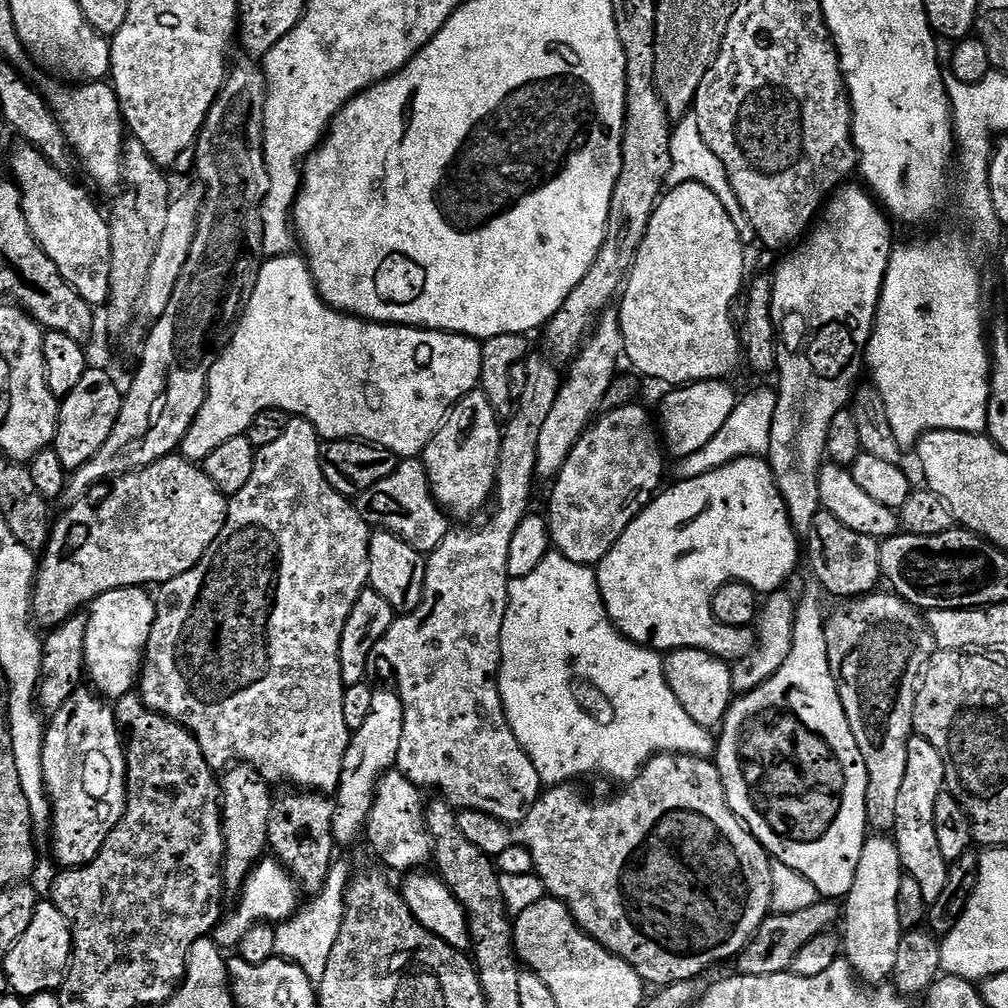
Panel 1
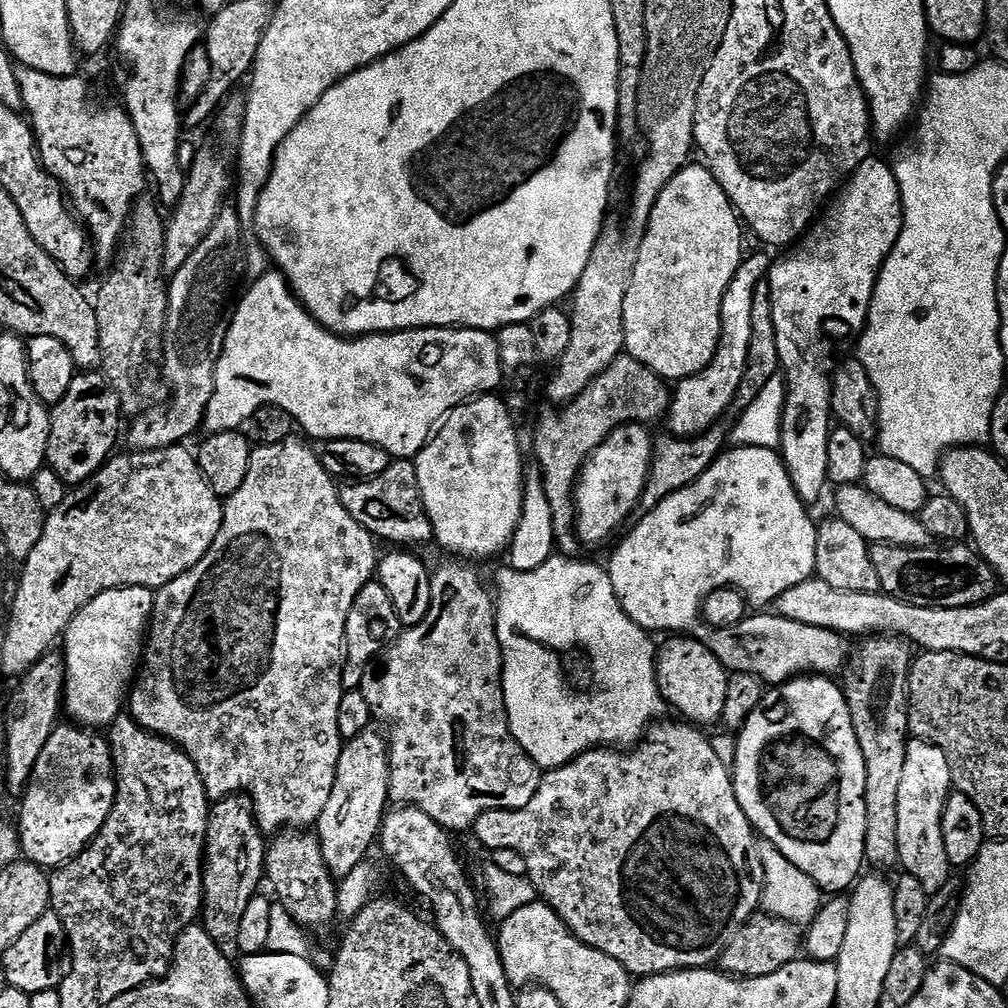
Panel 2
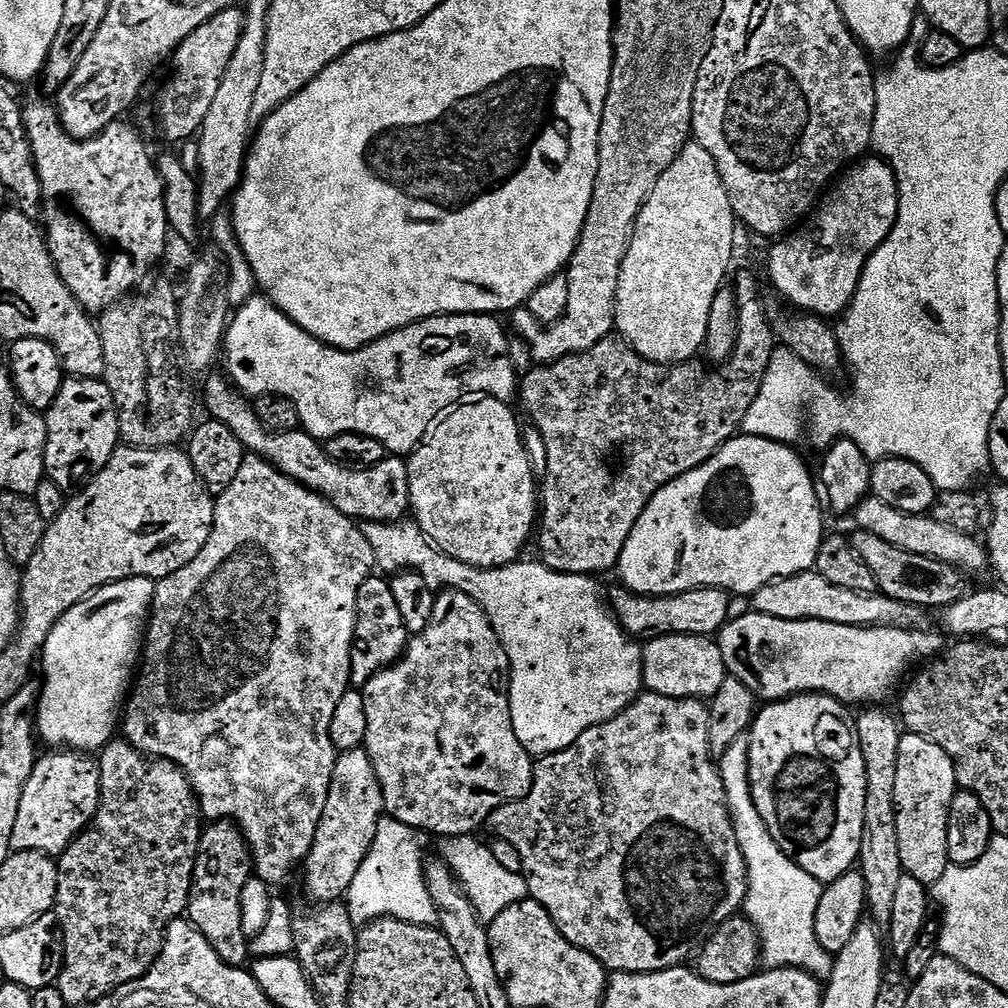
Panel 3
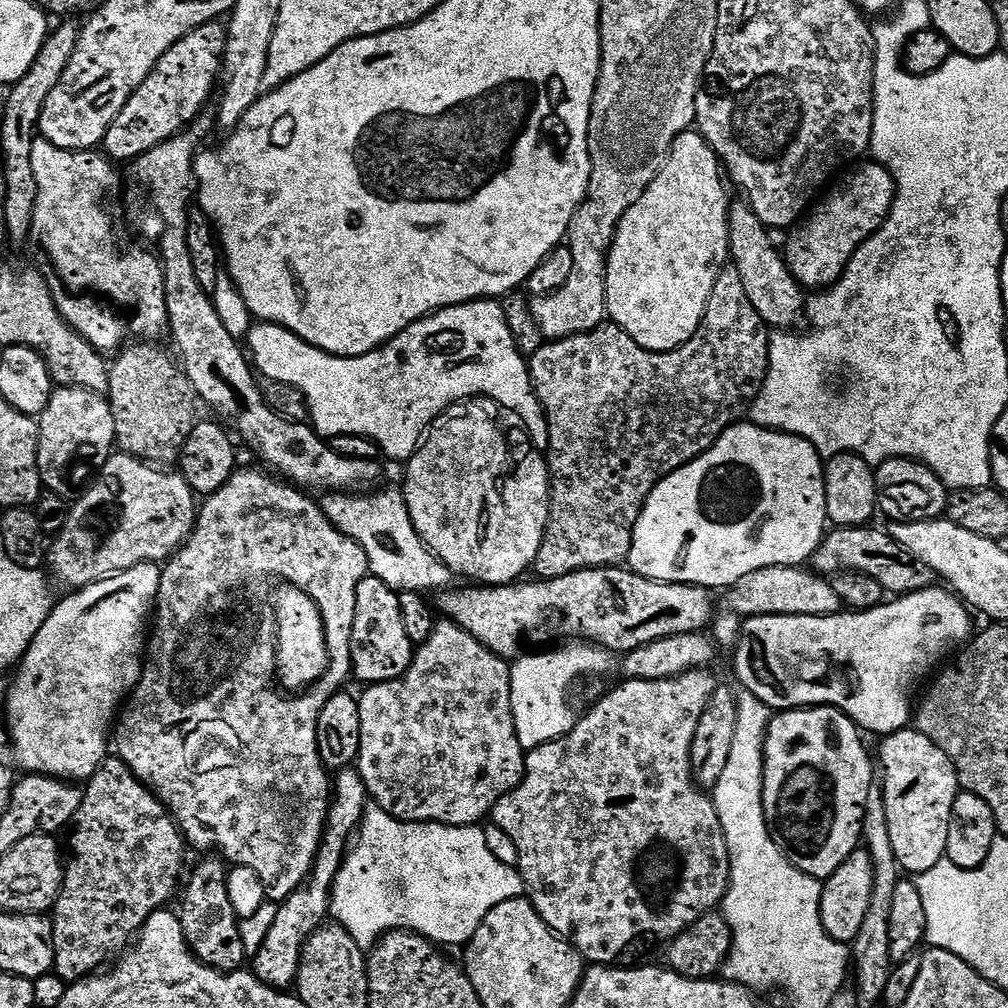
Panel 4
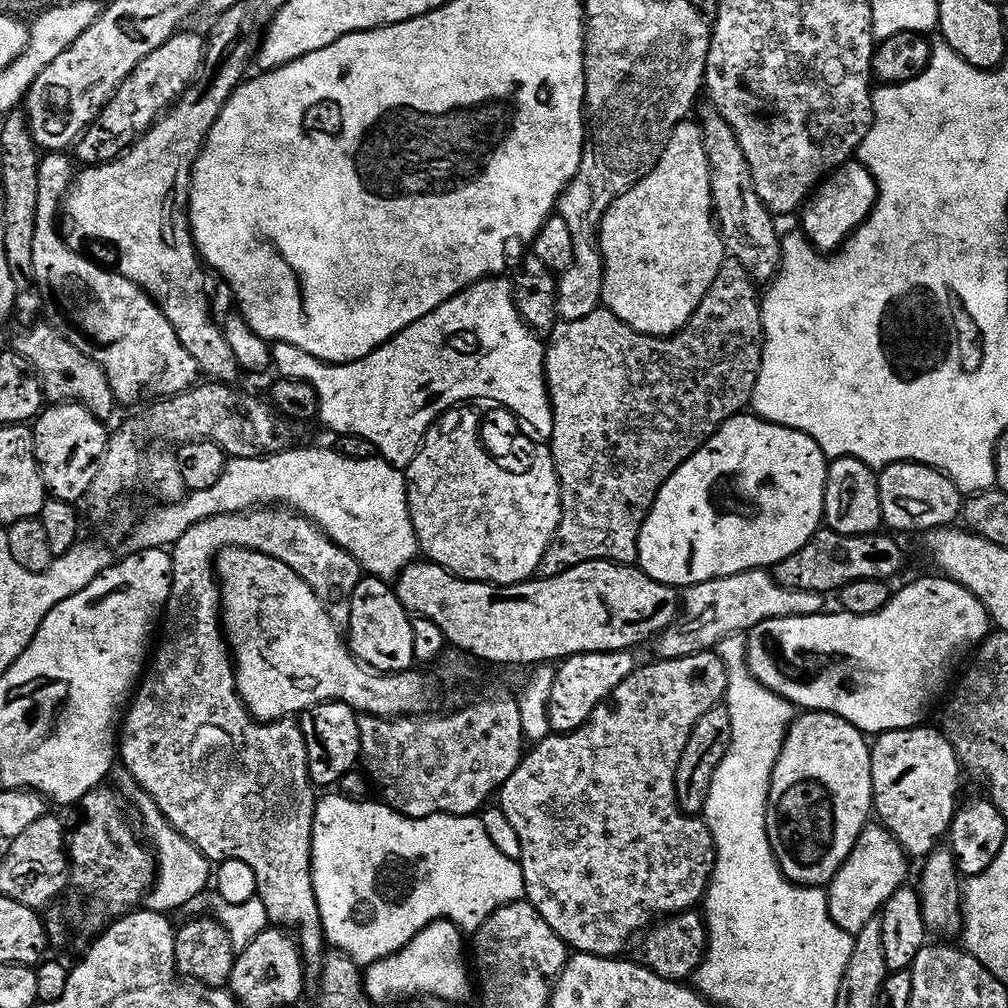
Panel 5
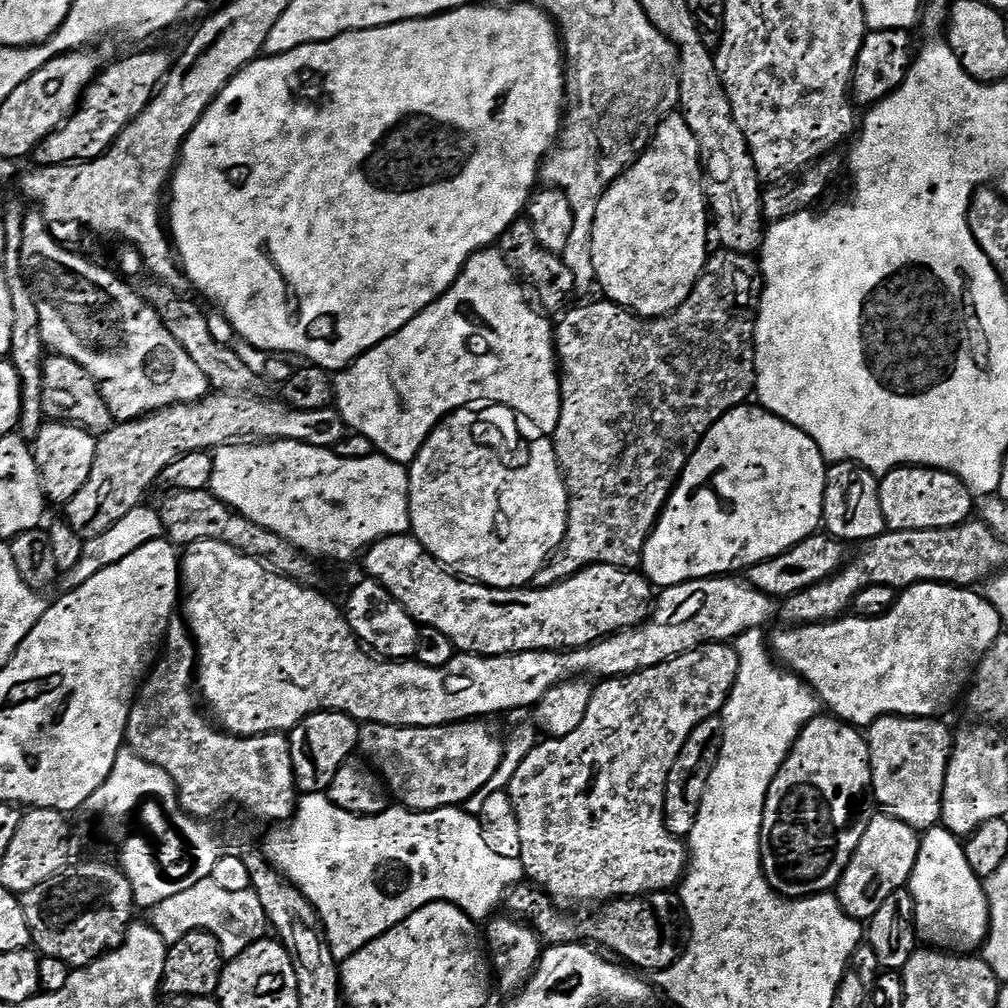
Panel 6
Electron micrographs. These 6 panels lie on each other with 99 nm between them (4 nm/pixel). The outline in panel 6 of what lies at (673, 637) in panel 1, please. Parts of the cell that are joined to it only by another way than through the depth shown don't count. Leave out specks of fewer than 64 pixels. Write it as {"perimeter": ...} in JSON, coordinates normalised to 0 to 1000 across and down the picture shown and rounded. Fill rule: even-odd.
{"perimeter":[[[749,400],[733,401],[730,405],[723,407],[716,415],[712,415],[712,419],[708,419],[708,423],[704,423],[700,435],[696,435],[696,438],[690,444],[690,449],[683,455],[683,461],[679,463],[674,478],[671,479],[661,502],[655,508],[655,517],[649,522],[639,543],[638,570],[642,571],[652,584],[658,585],[670,579],[680,579],[686,575],[702,575],[706,571],[730,569],[733,568],[733,563],[734,566],[740,565],[752,558],[760,558],[764,554],[784,546],[789,540],[807,531],[814,523],[817,515],[817,487],[821,477],[821,466],[822,461],[819,459],[817,451],[813,449],[813,444],[796,427],[792,427],[784,419],[772,415],[768,410],[762,409]],[[906,579],[905,582],[896,584],[889,592],[889,600],[875,611],[855,612],[848,609],[840,613],[830,613],[824,617],[812,619],[796,619],[793,621],[782,621],[770,632],[765,632],[764,643],[769,654],[777,662],[790,668],[794,674],[799,675],[806,686],[811,688],[815,695],[816,701],[824,709],[834,713],[838,718],[846,720],[860,720],[865,718],[872,710],[915,710],[918,712],[929,712],[937,706],[948,693],[953,693],[954,688],[961,682],[962,676],[967,672],[968,664],[972,662],[972,655],[986,641],[986,637],[994,629],[994,620],[990,605],[982,598],[979,590],[972,591],[960,581],[949,581],[947,579]],[[813,627],[813,655],[810,651],[794,651],[798,647],[798,631],[810,631]]]}

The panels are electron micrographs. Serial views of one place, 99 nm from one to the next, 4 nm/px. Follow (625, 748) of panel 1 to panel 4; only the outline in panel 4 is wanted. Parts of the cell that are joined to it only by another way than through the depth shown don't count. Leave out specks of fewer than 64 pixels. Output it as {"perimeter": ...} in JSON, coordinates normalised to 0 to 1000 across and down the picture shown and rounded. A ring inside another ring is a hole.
{"perimeter":[[[396,483],[377,487],[369,486],[364,490],[330,488],[322,491],[319,503],[323,514],[335,526],[339,526],[339,530],[351,534],[355,542],[363,546],[366,568],[383,577],[383,581],[387,581],[394,589],[426,589],[443,584],[449,578],[450,569],[421,541],[415,526],[411,526],[400,487]],[[563,637],[552,642],[529,646],[532,647],[529,651],[517,650],[507,660],[510,720],[514,736],[522,744],[555,734],[571,719],[573,706],[567,703],[563,695],[563,689],[571,679],[571,671],[599,671],[607,663],[608,648],[593,639]]]}

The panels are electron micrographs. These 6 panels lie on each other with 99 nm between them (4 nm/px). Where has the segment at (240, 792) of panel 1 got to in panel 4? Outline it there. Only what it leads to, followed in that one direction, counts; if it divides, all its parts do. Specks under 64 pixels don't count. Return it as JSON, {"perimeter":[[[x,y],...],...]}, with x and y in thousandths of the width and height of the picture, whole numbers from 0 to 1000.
{"perimeter":[[[206,847],[202,854],[190,865],[187,873],[187,882],[183,885],[183,894],[177,900],[181,927],[185,931],[187,940],[195,952],[216,963],[237,964],[243,959],[244,941],[238,926],[239,914],[232,907],[232,899],[228,899],[226,886],[227,858],[217,848]]]}

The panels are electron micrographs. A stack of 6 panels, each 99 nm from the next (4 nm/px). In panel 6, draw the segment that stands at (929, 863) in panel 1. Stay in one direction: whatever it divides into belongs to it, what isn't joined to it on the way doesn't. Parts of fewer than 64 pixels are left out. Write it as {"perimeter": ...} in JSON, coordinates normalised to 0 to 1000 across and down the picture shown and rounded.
{"perimeter":[[[872,710],[859,722],[865,757],[864,789],[877,801],[874,803],[910,823],[934,816],[935,788],[946,737],[945,727],[940,727],[935,715],[915,710]]]}

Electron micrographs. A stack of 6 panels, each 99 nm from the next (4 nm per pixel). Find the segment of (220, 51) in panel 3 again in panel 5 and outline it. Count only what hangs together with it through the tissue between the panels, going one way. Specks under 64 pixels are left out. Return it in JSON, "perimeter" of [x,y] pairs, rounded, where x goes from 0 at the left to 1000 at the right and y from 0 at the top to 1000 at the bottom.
{"perimeter":[[[187,31],[176,32],[157,50],[153,50],[153,54],[143,58],[116,89],[113,98],[103,104],[103,110],[77,143],[84,164],[107,163],[122,155],[135,142],[137,133],[148,131],[152,123],[194,81],[202,66],[204,40],[201,35],[193,36]]]}

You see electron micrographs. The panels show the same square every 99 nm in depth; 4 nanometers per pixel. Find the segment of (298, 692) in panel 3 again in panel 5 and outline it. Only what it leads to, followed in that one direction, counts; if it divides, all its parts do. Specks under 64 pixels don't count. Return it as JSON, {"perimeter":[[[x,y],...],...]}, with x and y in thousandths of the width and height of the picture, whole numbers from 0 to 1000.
{"perimeter":[[[259,502],[245,508],[225,508],[222,512],[210,512],[207,516],[198,516],[194,520],[188,520],[185,530],[177,534],[177,538],[170,545],[171,554],[171,584],[167,599],[163,603],[161,612],[161,626],[157,631],[157,638],[149,651],[149,658],[130,691],[125,702],[125,709],[121,714],[121,721],[117,726],[117,750],[127,761],[127,766],[151,789],[151,798],[161,804],[161,808],[168,815],[195,841],[207,855],[219,853],[235,853],[244,855],[248,863],[252,863],[254,872],[255,890],[264,899],[264,907],[271,918],[285,923],[292,930],[297,942],[298,951],[302,953],[302,966],[307,973],[316,973],[321,961],[321,949],[323,947],[323,934],[321,932],[321,916],[315,903],[315,891],[312,887],[312,875],[310,874],[310,824],[312,823],[312,808],[313,807],[314,783],[312,781],[306,763],[304,752],[304,732],[300,728],[297,717],[293,713],[271,714],[259,716],[247,708],[246,702],[239,695],[237,687],[234,686],[234,665],[228,640],[223,632],[220,622],[220,584],[215,576],[212,561],[214,550],[220,544],[248,544],[252,548],[262,548],[266,552],[272,552],[284,559],[296,568],[299,573],[305,575],[308,582],[314,585],[325,583],[323,590],[323,602],[329,614],[334,620],[344,621],[347,617],[347,597],[351,597],[351,585],[359,574],[359,564],[355,557],[343,546],[339,546],[327,533],[306,513],[291,508],[281,502]]]}

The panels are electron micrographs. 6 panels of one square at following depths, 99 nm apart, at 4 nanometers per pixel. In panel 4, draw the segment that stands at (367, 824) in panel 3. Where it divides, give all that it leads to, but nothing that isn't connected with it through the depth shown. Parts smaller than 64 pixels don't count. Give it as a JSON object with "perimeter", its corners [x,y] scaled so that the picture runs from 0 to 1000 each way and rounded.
{"perimeter":[[[352,761],[336,763],[327,778],[325,812],[321,814],[321,829],[317,832],[317,841],[313,844],[310,865],[298,881],[292,883],[292,887],[288,887],[286,892],[275,900],[268,927],[264,927],[259,940],[252,945],[252,967],[261,976],[269,976],[275,982],[282,982],[293,973],[294,963],[298,961],[298,943],[302,941],[303,933],[326,912],[329,876],[337,866],[337,860],[341,857],[341,850],[347,841],[347,834],[356,822],[357,814],[361,812],[361,803],[366,801],[366,798],[367,791],[356,765]]]}

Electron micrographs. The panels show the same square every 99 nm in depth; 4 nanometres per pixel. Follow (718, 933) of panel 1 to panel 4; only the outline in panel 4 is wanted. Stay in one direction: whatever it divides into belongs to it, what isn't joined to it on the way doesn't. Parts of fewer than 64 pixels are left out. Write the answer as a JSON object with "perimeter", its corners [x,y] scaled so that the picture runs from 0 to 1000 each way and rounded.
{"perimeter":[[[687,663],[683,667],[656,675],[620,674],[618,678],[608,687],[601,688],[584,704],[583,710],[576,709],[562,730],[527,743],[520,751],[520,773],[514,781],[503,786],[486,807],[487,816],[502,823],[502,827],[506,827],[506,835],[514,839],[514,864],[520,873],[523,892],[528,894],[534,907],[547,919],[549,925],[572,940],[587,958],[614,957],[618,953],[615,951],[638,933],[662,935],[669,932],[677,927],[677,923],[692,915],[692,911],[713,902],[718,896],[718,888],[724,876],[724,847],[709,793],[701,785],[688,780],[687,768],[688,724],[692,724],[692,712],[696,712],[696,704],[700,704],[700,696],[704,696],[712,681],[709,669],[702,663]]]}

